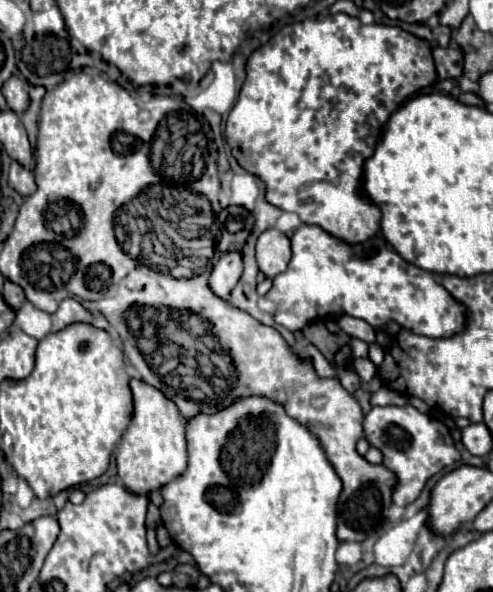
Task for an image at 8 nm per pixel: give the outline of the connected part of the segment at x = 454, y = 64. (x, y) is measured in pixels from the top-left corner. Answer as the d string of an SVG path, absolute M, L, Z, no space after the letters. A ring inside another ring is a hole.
M435 47L433 57L435 57L435 67L437 67L439 79L457 79L457 77L461 77L461 67L463 67L461 49Z

